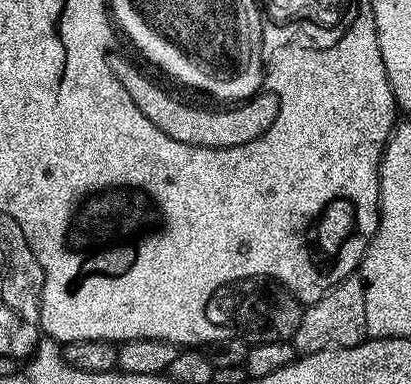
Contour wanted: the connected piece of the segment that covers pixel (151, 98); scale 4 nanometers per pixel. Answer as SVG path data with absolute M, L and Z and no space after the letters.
M114 57L113 77L127 92L131 100L135 100L137 112L153 125L155 130L163 132L171 140L179 140L179 144L191 144L203 148L239 148L243 144L251 144L259 136L275 124L275 116L279 116L279 100L268 92L258 92L251 98L238 101L230 110L204 110L201 106L188 106L177 98L172 98L161 86L156 86L137 66L132 66L125 58Z

